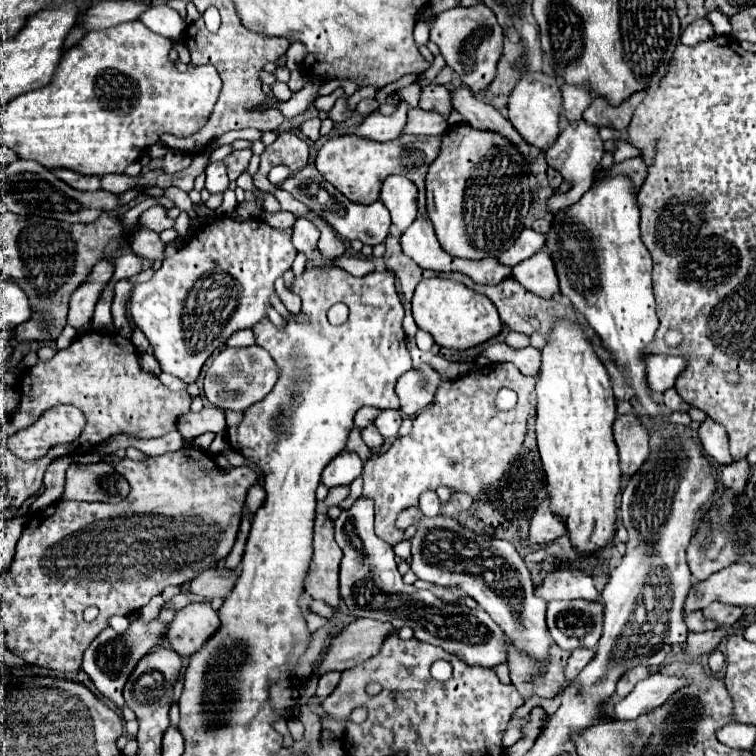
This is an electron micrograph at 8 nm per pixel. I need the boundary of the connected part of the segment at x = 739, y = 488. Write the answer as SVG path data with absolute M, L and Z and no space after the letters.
M746 459L722 467L722 483L730 495L740 495L746 487L748 477L750 477L750 465Z

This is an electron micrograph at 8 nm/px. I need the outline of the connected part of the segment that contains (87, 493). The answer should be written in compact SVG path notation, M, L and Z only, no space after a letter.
M100 461L96 465L70 465L62 497L88 503L120 503L128 493L128 481L112 465Z

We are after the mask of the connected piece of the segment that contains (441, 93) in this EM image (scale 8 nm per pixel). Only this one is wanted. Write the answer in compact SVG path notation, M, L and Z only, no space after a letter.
M428 85L422 89L420 105L424 111L436 111L442 117L448 117L452 113L450 91L444 85Z

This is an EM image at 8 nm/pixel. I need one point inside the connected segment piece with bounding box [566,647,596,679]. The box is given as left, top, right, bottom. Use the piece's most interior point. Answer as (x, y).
(581, 657)

